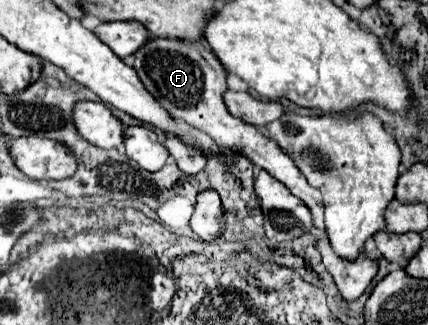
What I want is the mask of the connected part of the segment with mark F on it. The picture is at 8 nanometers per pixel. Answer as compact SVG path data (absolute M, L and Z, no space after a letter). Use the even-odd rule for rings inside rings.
M150 36L148 42L134 52L134 70L138 72L138 78L142 80L146 90L160 102L162 108L166 108L174 118L182 118L186 124L196 126L198 130L208 134L220 148L230 148L230 150L242 148L244 156L252 160L252 164L258 164L270 176L284 182L284 186L288 186L290 192L308 206L308 210L312 212L314 228L326 230L320 192L306 182L304 174L276 146L274 140L256 132L256 128L244 124L240 118L228 112L222 100L222 94L226 90L226 72L216 60L216 56L202 42Z

